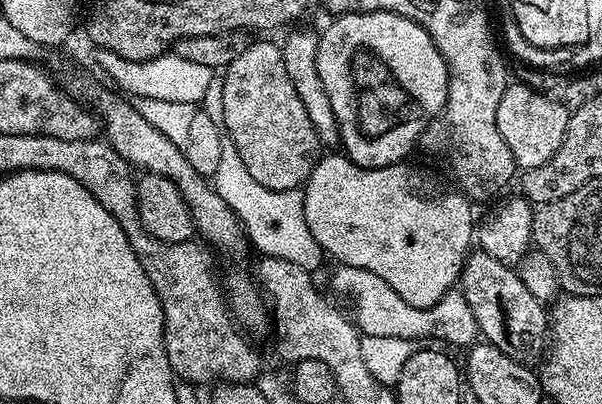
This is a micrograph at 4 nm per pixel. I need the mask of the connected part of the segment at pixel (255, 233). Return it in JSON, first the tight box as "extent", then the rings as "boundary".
{"extent":[210,133,324,272],"boundary":[[[222,133],[221,157],[217,171],[210,179],[215,191],[234,212],[245,231],[247,241],[257,248],[258,253],[269,258],[284,259],[314,272],[324,261],[324,253],[306,225],[303,193],[295,190],[274,190],[264,188],[246,169],[246,164],[238,155],[234,140]]]}

